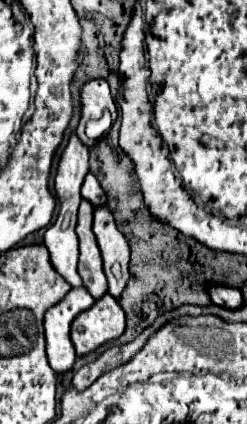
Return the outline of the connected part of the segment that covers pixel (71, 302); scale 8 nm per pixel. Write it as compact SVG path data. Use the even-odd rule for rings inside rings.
M80 286L72 288L56 306L48 308L44 314L44 334L46 334L46 356L54 372L66 372L72 368L76 350L70 340L70 324L76 314L88 310L94 298Z

